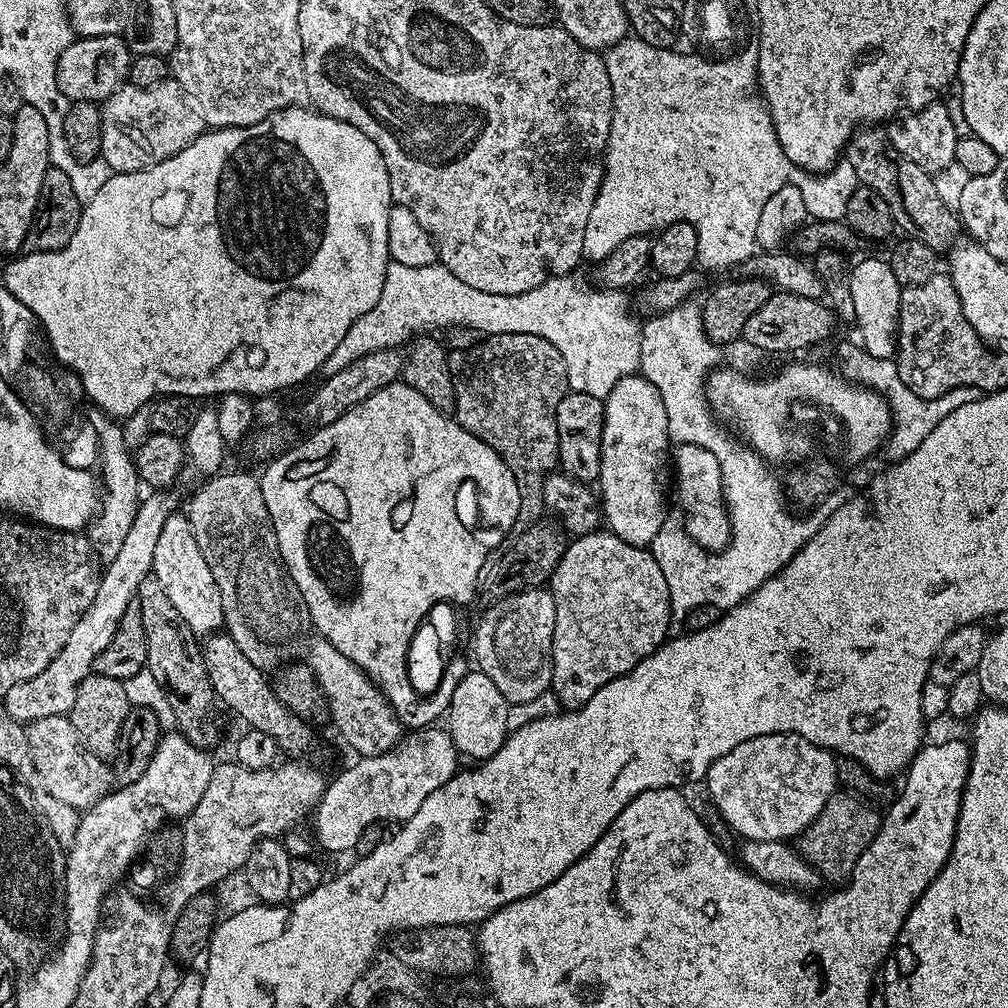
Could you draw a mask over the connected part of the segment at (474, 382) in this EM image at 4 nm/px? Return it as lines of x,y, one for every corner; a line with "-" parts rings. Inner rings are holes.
536,334
485,335
465,352
453,351
448,368
454,382
454,418
510,466
520,495
516,524
531,525
536,512
545,511
544,479
558,464
556,411
570,390
562,354

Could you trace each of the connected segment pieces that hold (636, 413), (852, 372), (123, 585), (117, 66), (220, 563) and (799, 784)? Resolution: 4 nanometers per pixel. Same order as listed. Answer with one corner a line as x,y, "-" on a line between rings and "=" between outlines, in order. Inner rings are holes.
639,374
623,376
623,378
621,378
621,380
618,382
618,386
614,386
614,390
610,390
610,394
604,400
604,425
602,426
602,466
600,467
600,479
598,481
598,496
602,501
602,516
606,521
606,524
608,520
607,527
615,534
615,536
622,538
626,542
630,542
634,546
643,548
651,545
653,538
655,538
657,534
666,526
664,511
666,511
668,508
668,496
670,500
670,441
668,439
668,423
666,422
666,406
662,406
662,394
658,394
656,387
654,387
645,376
=
856,342
837,346
834,368
845,380
884,397
889,411
892,412
892,431
889,432
882,449
882,456
885,456
885,461
888,462
895,462
914,454
914,450
918,450
918,446
922,446
922,438
926,438
926,434
930,434
930,430
934,430
934,426
938,426
938,422
942,422
942,418
946,418
946,414
958,410
958,406
966,406
966,402
974,402
982,394
976,388
956,388
938,398
929,400
915,396
900,380
900,375
896,373
895,359
879,360
874,358
874,354
870,354
=
118,550
118,554
105,565
106,570
103,569
101,573
98,590
95,591
93,601
90,602
90,606
87,607
82,617
78,618
78,622
74,624
74,629
70,630
66,642
58,650
58,654
52,659
50,666
46,666
46,670
42,670
42,674
38,674
26,682
18,682
18,686
10,686
10,690
3,693
3,707
7,708
13,720
31,722
38,718
50,718
51,716
62,716
71,713
74,698
77,697
77,687
84,680
84,677
93,671
97,654
113,640
113,636
120,625
122,614
133,605
138,585
144,578
151,575
152,566
153,558
151,556
136,556
136,552
121,552
=
123,35
81,36
73,39
72,44
66,46
66,50
62,50
62,54
58,58
58,66
56,67
58,90
62,90
62,94
70,102
85,100
91,104
100,104
109,100
116,93
116,89
128,80
128,66
132,63
132,57
132,53
128,51
128,45
124,42
=
227,472
203,481
186,515
194,530
194,542
198,542
206,566
218,582
226,635
256,668
276,670
289,659
288,647
299,638
304,624
306,628
304,599
278,550
259,479
248,472
=
793,732
766,734
762,738
750,738
742,746
734,746
730,754
722,754
710,766
706,777
708,796
720,816
744,840
791,841
799,837
818,818
828,799
838,791
836,782
837,757
824,748
806,742

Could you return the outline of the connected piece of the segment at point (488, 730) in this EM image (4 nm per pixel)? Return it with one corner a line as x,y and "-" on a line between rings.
468,671
462,682
454,686
454,694
450,698
446,713
446,730
454,742
457,753
461,757
469,756
469,761
472,762
479,762
498,754
498,750
508,738
508,708
509,703
502,690
498,690
498,686
494,686
494,682
490,682
490,678
486,678
484,672

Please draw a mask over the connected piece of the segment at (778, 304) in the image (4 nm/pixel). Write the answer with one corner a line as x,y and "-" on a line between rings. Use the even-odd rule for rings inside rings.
776,290
764,305
754,310
750,322
746,322
742,340
760,352
800,352
811,344
822,343
837,324
827,303

